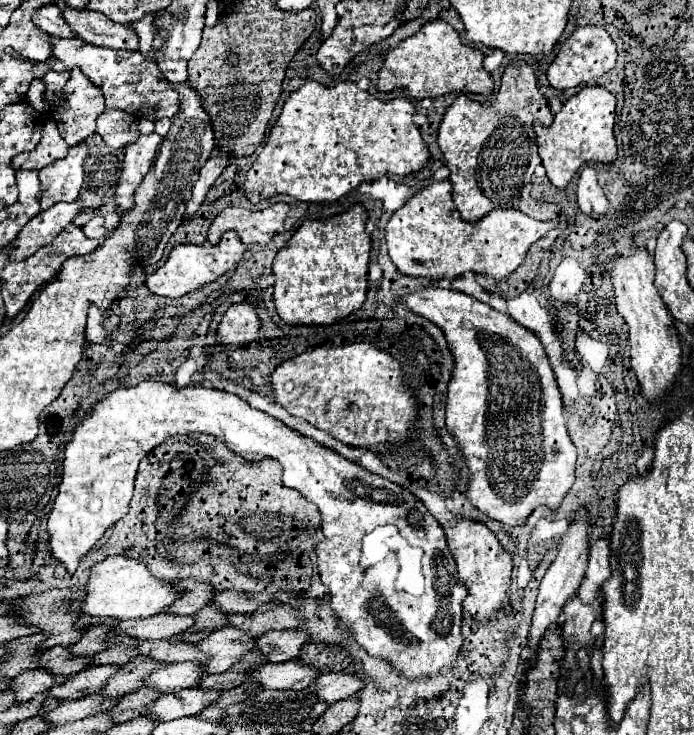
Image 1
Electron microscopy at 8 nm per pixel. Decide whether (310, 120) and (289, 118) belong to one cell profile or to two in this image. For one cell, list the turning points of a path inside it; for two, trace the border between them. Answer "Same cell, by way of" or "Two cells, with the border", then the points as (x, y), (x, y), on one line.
Same cell, by way of (299, 122)

